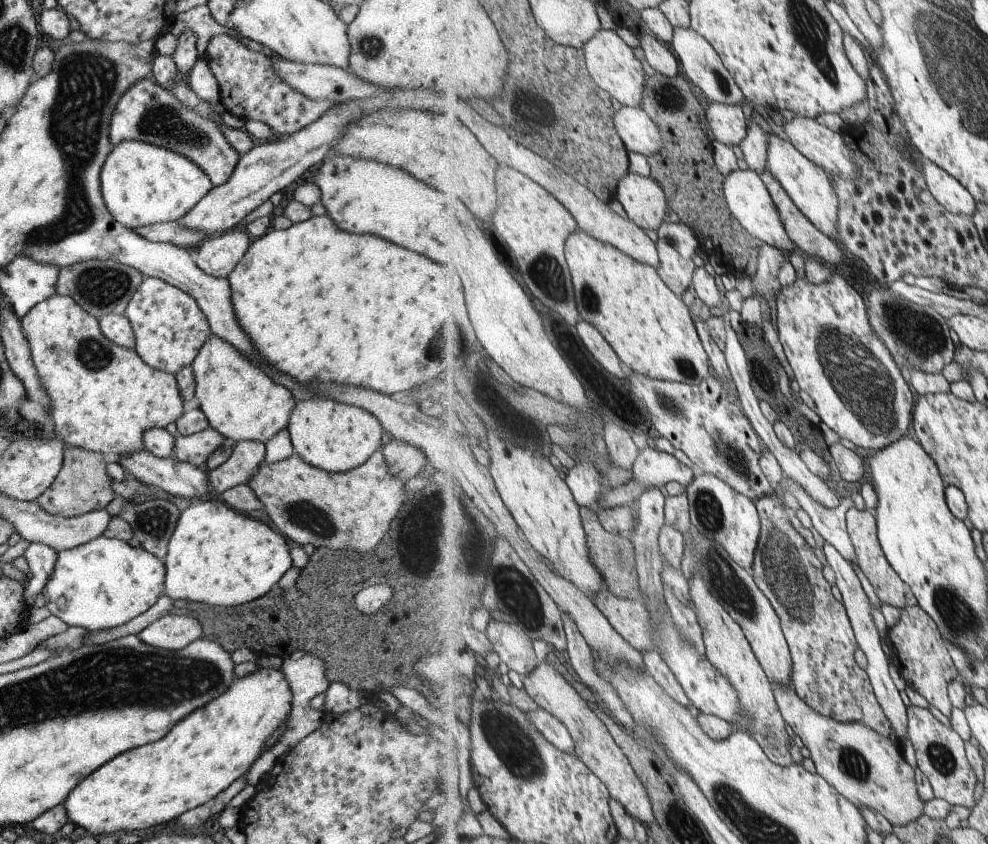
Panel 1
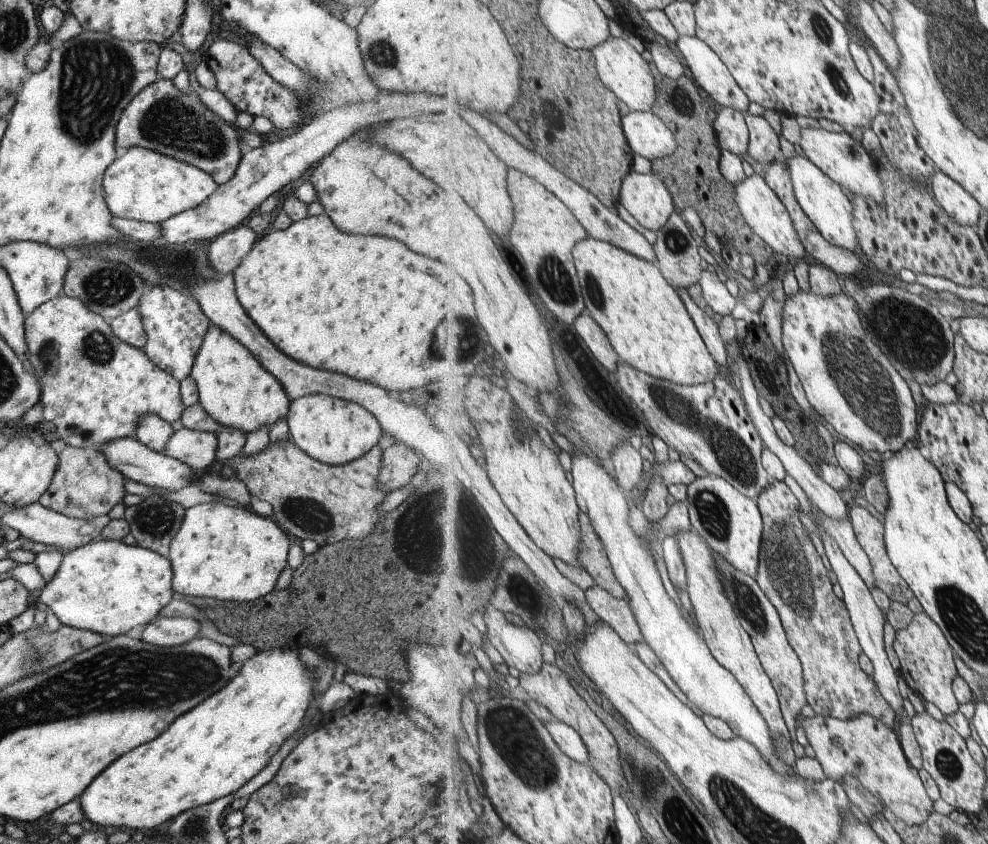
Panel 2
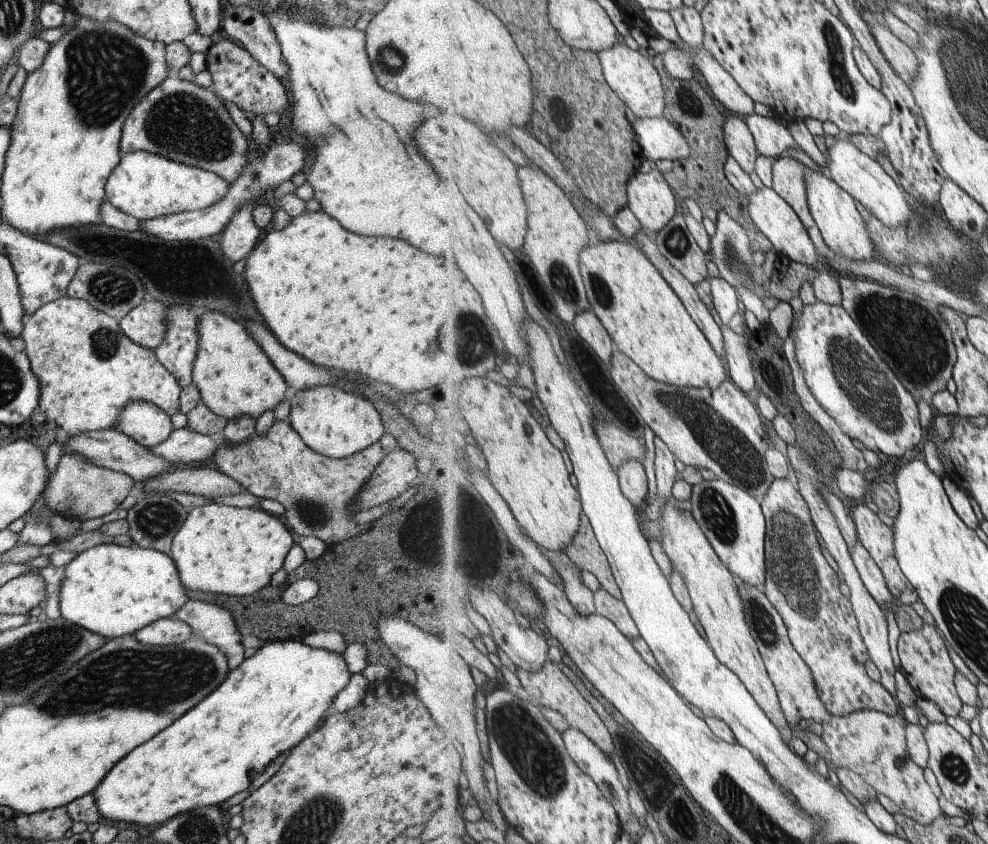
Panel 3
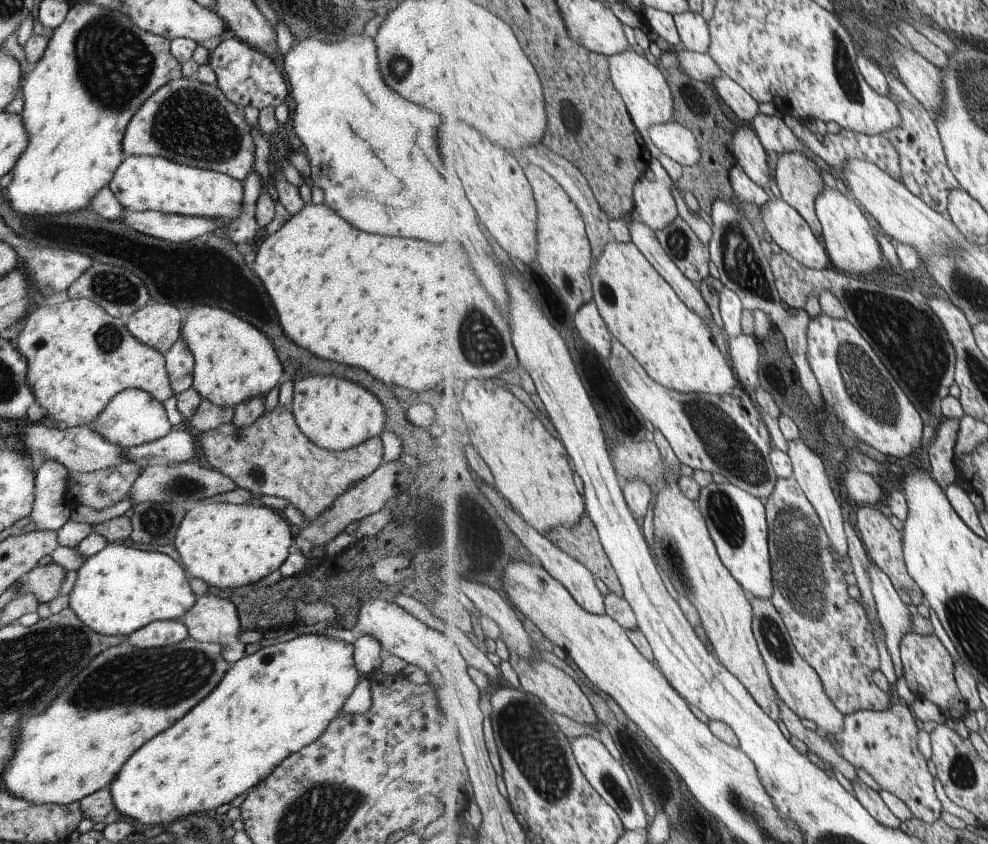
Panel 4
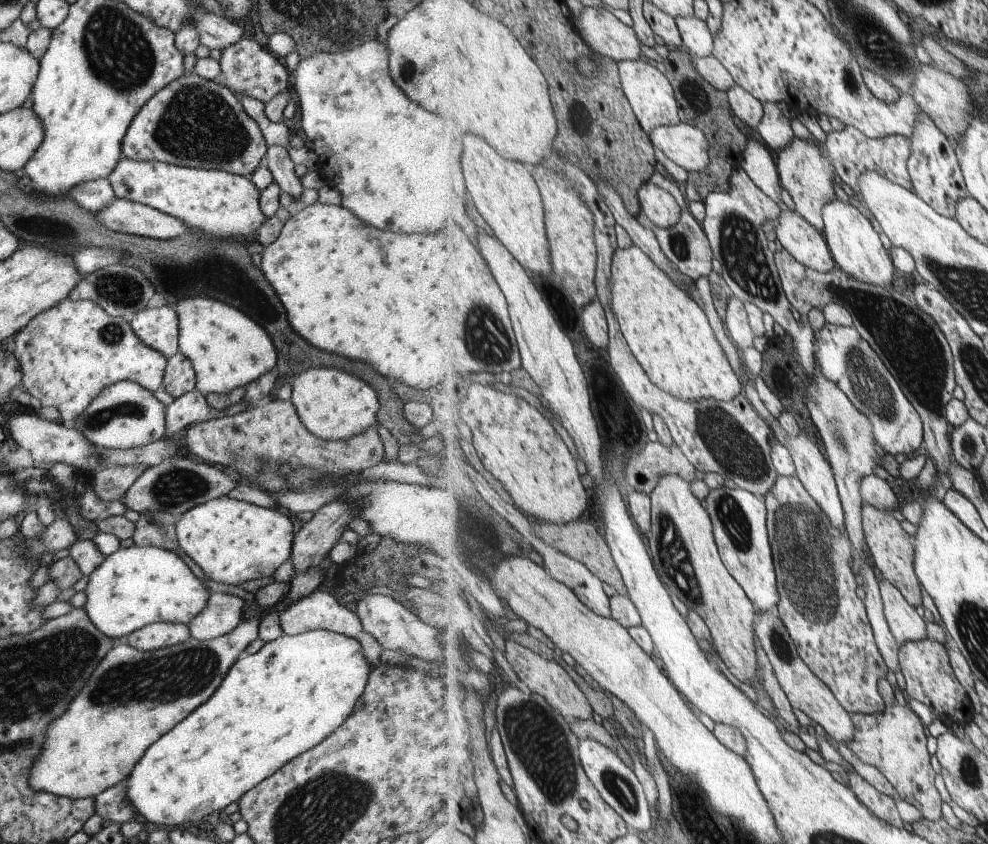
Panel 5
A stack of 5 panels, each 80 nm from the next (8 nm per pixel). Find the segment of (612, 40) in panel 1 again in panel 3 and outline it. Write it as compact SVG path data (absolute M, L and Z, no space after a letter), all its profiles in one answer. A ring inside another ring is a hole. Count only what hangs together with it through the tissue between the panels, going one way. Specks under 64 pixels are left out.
M617 44L613 48L601 51L601 62L605 67L605 78L613 90L621 95L621 100L633 113L633 120L646 118L663 117L667 100L665 100L665 86L659 78L657 67L652 59L645 58L641 52L631 50L625 44Z

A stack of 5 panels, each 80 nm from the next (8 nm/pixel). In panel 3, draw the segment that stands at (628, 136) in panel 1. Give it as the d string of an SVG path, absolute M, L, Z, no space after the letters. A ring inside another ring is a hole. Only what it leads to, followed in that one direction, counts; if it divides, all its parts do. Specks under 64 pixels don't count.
M665 117L634 120L632 125L645 159L655 161L665 158L672 161L691 156L692 146L688 138Z

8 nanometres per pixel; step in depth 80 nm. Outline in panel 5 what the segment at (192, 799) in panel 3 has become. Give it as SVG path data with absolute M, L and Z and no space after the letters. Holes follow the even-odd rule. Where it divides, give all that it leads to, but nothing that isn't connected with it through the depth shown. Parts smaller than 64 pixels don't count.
M323 629L315 631L306 631L299 635L283 635L276 640L264 643L257 652L251 655L242 655L233 665L227 670L227 674L221 684L217 686L215 694L205 702L201 704L195 712L191 712L187 718L183 718L173 730L169 730L165 736L161 736L157 742L153 742L143 758L135 764L133 772L129 774L127 782L125 782L125 796L127 800L131 802L131 806L135 808L135 813L141 816L145 821L156 824L157 826L179 826L179 824L198 824L203 818L210 818L213 815L217 815L218 812L224 811L224 809L239 799L245 792L248 792L257 786L261 780L265 780L277 772L281 766L285 765L285 762L289 762L291 758L299 756L316 746L327 734L331 734L333 730L337 730L337 726L341 726L341 722L352 714L355 704L359 697L363 696L365 686L367 685L367 674L371 670L371 664L367 664L366 658L363 658L363 652L361 652L360 643L353 638L344 636L340 633L333 633Z

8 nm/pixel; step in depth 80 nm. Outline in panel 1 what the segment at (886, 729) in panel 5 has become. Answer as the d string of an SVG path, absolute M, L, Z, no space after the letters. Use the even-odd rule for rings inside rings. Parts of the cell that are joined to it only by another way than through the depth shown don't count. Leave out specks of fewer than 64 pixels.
M774 681L771 683L774 686L774 693L786 723L801 738L810 751L810 758L813 760L817 772L822 774L829 784L836 786L837 790L840 790L841 794L844 794L853 804L864 805L878 811L891 824L905 826L923 816L926 802L923 802L919 796L915 770L903 758L900 743L895 737L883 736L871 725L862 722L844 723L826 717L809 706L793 688L779 685Z

